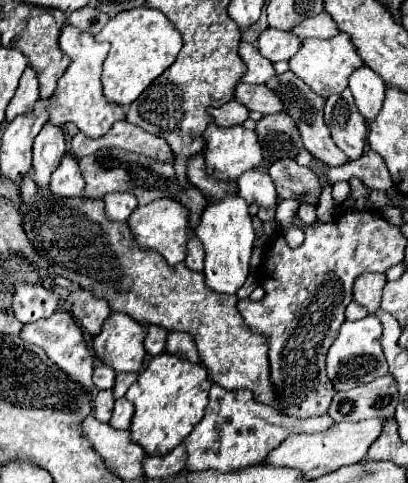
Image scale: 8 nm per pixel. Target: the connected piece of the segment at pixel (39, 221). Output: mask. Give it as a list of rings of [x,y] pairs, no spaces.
[[[27,177],[21,179],[19,185],[21,195],[21,207],[19,213],[23,217],[23,231],[29,237],[31,245],[39,253],[41,261],[55,271],[55,275],[61,275],[81,289],[91,291],[95,297],[103,297],[109,301],[113,311],[127,313],[139,323],[145,325],[161,325],[167,331],[185,331],[189,333],[199,349],[199,357],[203,365],[207,367],[213,383],[223,385],[229,391],[235,389],[249,389],[259,403],[277,407],[277,401],[273,401],[273,385],[269,385],[269,357],[267,357],[267,341],[261,335],[251,333],[251,329],[245,325],[243,317],[237,311],[237,297],[235,295],[217,295],[205,285],[203,273],[191,271],[185,267],[185,263],[179,263],[175,267],[167,265],[163,257],[157,251],[141,249],[133,241],[133,233],[129,231],[127,223],[109,221],[105,215],[105,203],[103,199],[89,199],[89,197],[61,197],[49,191],[49,187],[37,187],[37,183]]]

